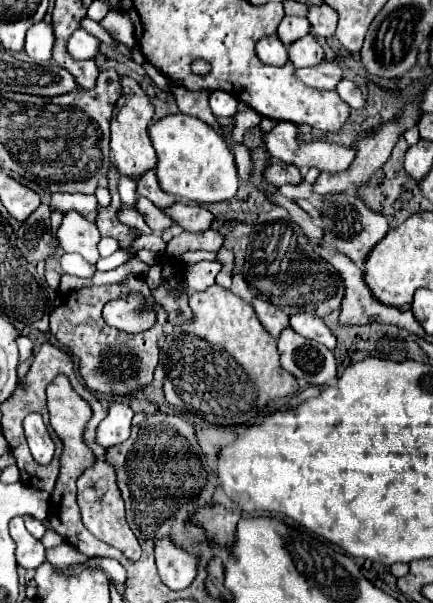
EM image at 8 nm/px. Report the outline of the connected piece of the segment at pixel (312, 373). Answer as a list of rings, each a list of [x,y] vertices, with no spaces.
[[[292,328],[280,334],[278,350],[282,368],[298,380],[302,390],[308,386],[326,386],[336,378],[334,354],[326,346],[296,334]]]

